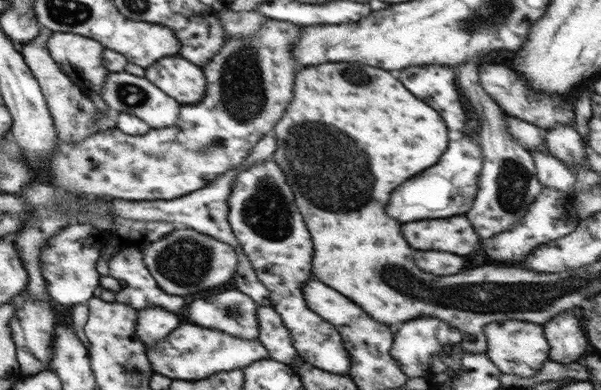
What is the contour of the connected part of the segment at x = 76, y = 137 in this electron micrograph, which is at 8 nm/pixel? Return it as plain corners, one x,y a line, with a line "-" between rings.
40,28
39,36
26,45
19,47
19,51
24,57
26,65
31,69
31,73
39,80
42,92
47,100
47,105
53,113
55,127
58,129
58,141
79,144
80,141
87,140
96,134
96,121
100,119
96,113
94,103
88,97
82,97
75,82
68,78
56,61
52,59
51,51
48,49
48,40
51,39
54,31

